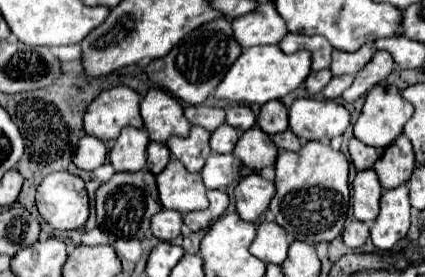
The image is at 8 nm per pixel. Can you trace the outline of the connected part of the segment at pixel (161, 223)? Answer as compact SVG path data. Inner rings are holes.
M163 209L151 217L151 233L161 241L171 241L181 233L183 215L173 209Z

